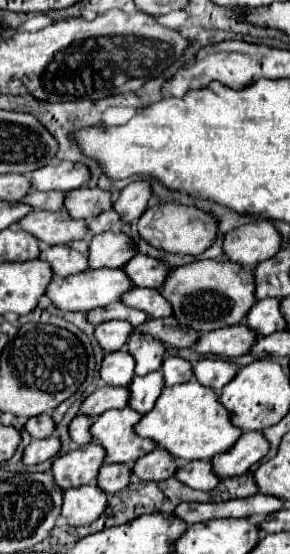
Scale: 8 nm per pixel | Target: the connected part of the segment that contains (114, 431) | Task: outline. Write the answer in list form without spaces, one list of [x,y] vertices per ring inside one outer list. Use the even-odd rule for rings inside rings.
[[[126,407],[120,411],[106,411],[92,425],[94,439],[106,449],[106,463],[134,463],[158,445],[152,439],[136,435],[134,425],[142,413]]]

